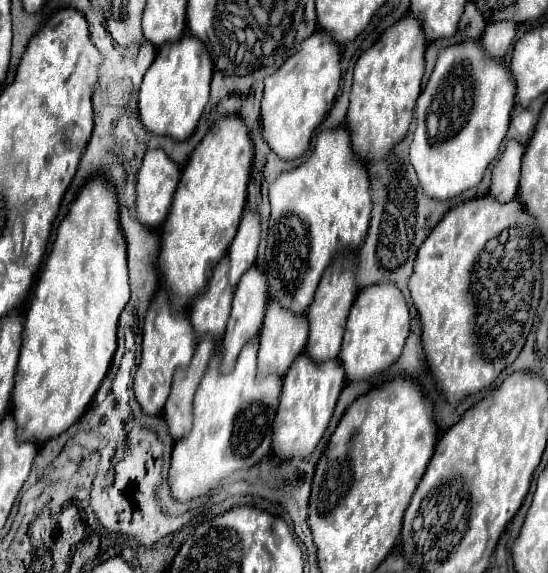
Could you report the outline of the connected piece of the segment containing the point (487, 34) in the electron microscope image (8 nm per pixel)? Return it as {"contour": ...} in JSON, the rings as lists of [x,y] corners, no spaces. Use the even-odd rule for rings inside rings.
{"contour":[[[491,22],[481,34],[481,48],[487,58],[503,58],[515,38],[515,22]]]}

